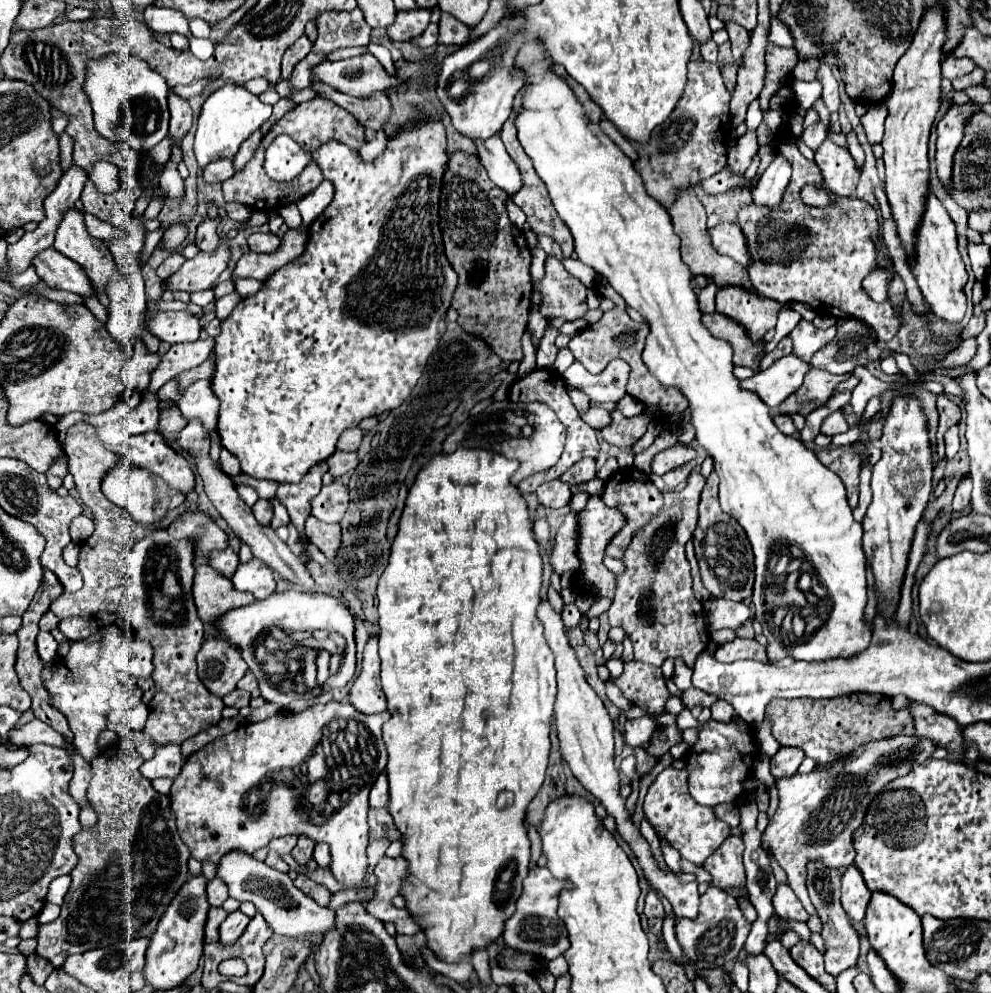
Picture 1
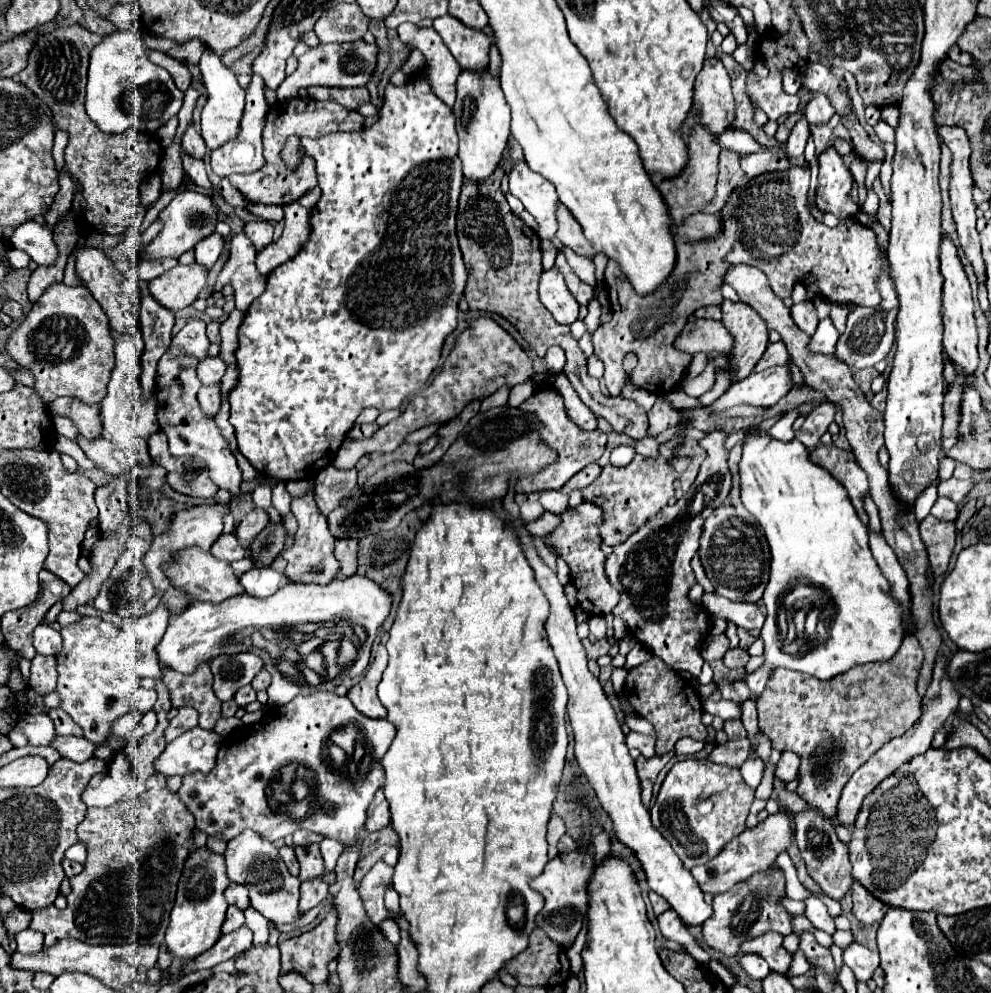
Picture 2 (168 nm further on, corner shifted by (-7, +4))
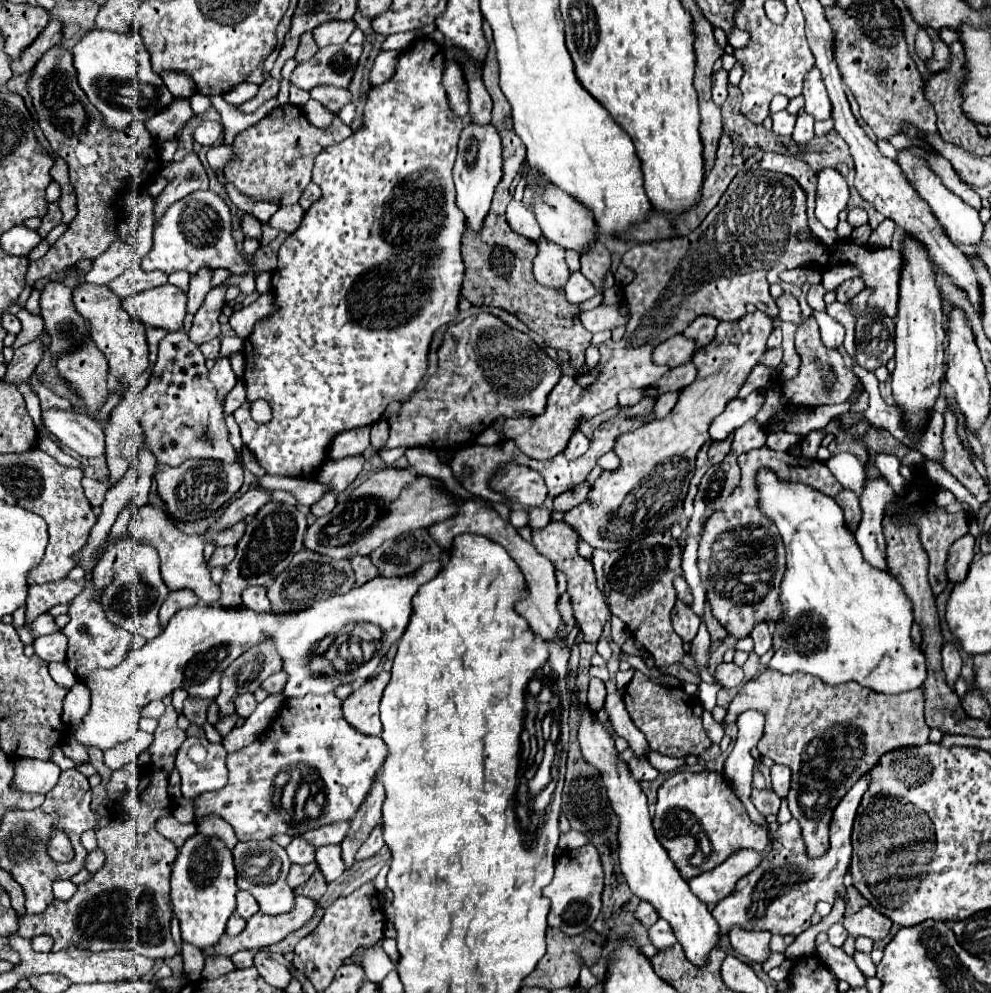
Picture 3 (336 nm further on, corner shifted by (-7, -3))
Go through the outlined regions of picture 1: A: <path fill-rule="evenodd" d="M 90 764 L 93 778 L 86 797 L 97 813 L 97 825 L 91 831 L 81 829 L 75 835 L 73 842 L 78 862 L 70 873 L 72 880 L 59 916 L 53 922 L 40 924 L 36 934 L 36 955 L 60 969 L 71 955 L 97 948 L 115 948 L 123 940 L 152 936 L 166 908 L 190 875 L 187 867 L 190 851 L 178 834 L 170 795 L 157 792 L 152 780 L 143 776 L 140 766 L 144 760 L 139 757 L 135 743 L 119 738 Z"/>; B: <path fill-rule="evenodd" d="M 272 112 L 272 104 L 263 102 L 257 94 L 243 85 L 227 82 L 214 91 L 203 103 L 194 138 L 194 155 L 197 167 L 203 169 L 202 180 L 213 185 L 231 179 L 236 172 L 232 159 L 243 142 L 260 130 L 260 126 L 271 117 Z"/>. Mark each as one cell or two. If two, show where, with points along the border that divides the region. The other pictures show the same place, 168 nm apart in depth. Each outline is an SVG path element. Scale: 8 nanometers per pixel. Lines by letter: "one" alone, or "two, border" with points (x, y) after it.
A: one
B: two, border (231, 160), (227, 158), (217, 159), (203, 169)

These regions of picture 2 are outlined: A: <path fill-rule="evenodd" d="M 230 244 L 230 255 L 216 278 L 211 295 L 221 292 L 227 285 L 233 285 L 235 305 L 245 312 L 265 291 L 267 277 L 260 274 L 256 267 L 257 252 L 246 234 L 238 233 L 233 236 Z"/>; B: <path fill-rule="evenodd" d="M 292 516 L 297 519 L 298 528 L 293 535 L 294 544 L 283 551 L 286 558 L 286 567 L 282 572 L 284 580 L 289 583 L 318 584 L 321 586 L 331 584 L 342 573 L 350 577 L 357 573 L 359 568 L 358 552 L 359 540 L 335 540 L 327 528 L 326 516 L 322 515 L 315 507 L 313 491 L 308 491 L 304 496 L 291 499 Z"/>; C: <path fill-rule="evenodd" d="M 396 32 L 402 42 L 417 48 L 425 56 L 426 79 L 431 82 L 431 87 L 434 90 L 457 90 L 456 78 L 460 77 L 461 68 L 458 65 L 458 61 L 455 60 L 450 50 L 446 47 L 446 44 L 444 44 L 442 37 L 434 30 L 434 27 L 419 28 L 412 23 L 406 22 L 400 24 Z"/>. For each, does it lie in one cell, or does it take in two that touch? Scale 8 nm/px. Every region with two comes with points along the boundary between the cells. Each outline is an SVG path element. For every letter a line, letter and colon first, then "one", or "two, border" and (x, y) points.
A: one
B: two, border (335, 540), (334, 554), (341, 571)
C: one

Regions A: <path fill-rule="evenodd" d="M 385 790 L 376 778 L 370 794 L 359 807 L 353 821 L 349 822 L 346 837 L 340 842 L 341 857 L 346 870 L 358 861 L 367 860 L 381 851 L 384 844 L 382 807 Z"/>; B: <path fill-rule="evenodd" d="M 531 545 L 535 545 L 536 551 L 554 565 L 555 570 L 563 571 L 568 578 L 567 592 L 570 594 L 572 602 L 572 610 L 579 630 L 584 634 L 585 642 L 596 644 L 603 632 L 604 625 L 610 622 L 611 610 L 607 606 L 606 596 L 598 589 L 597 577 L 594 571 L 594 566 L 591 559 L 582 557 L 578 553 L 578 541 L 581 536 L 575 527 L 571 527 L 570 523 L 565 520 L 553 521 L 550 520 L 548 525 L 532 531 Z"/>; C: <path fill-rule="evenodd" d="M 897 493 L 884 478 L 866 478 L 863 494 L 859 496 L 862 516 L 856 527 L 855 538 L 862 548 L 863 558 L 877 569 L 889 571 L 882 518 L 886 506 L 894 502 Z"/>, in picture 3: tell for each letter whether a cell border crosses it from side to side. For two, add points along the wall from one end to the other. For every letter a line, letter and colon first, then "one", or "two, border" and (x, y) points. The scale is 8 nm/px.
A: two, border (380, 824), (377, 824), (369, 832), (364, 842), (357, 849), (355, 860)
B: one
C: one

